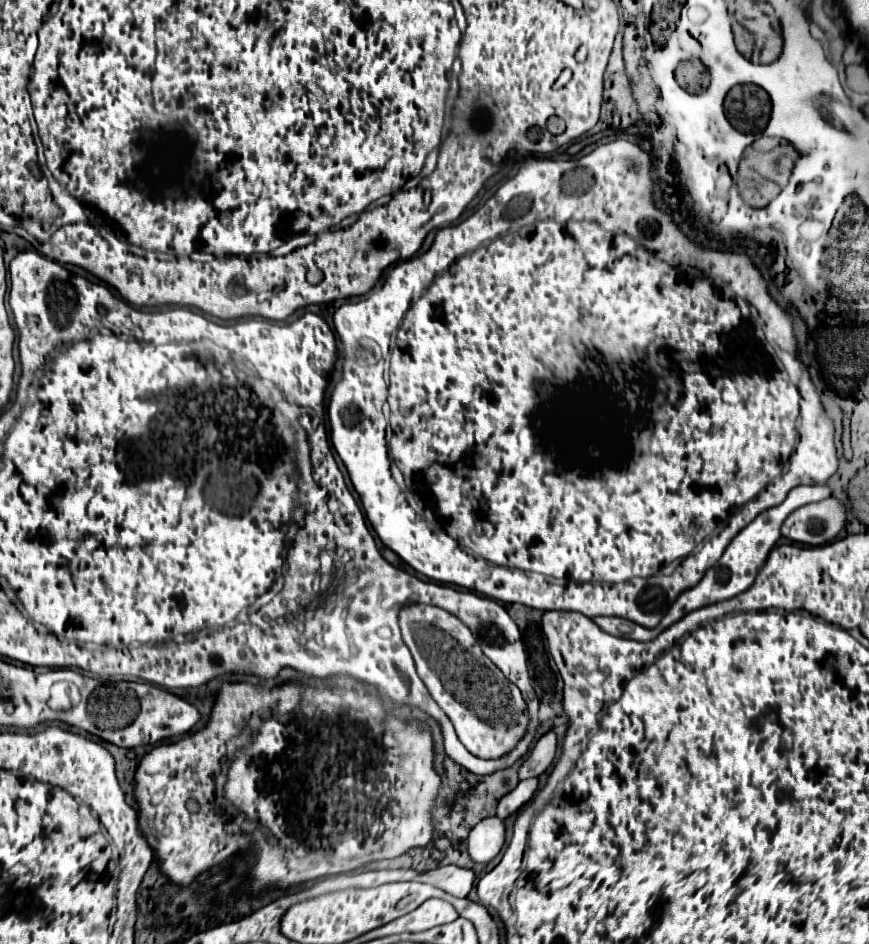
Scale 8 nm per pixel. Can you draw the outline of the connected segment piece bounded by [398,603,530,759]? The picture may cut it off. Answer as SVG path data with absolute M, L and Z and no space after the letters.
M406 605L398 613L402 639L408 645L420 679L428 687L434 701L452 719L456 733L470 753L482 759L500 759L508 755L518 739L524 737L530 723L528 705L514 683L482 653L472 631L434 605Z

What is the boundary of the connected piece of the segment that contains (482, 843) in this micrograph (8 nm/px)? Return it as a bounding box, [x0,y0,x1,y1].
[468,817,506,863]

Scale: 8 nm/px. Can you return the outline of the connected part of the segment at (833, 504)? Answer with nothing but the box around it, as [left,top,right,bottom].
[782,497,846,545]

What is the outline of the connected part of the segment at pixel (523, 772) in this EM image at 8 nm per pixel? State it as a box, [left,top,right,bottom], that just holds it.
[518,731,558,779]

